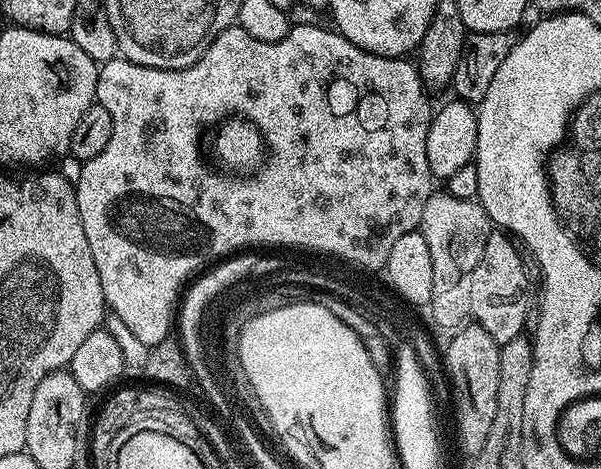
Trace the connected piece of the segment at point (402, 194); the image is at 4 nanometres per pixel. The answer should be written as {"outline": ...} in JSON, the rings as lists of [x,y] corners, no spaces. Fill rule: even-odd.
{"outline":[[[234,24],[227,27],[223,32],[219,32],[219,36],[215,36],[215,40],[209,45],[207,52],[203,52],[203,56],[199,56],[199,60],[195,60],[195,64],[191,64],[182,70],[160,70],[159,68],[151,68],[150,66],[140,66],[120,56],[112,58],[109,62],[100,63],[97,71],[96,101],[101,103],[103,108],[107,109],[111,114],[111,140],[108,141],[107,148],[99,153],[99,156],[94,156],[91,160],[81,163],[81,171],[77,179],[75,179],[77,203],[79,204],[79,216],[83,220],[83,232],[87,232],[87,244],[91,244],[91,256],[95,256],[95,268],[99,268],[99,280],[103,284],[105,305],[112,312],[114,317],[123,320],[123,324],[127,324],[127,328],[131,328],[131,333],[134,334],[137,339],[143,340],[143,344],[151,348],[155,344],[159,344],[163,339],[170,337],[171,331],[175,326],[175,315],[178,313],[183,291],[202,273],[202,271],[214,264],[220,263],[222,261],[220,258],[225,258],[228,254],[232,254],[233,256],[238,252],[245,252],[250,248],[257,248],[253,246],[261,245],[302,246],[305,250],[318,250],[321,254],[334,254],[337,258],[346,258],[347,261],[354,262],[355,265],[362,266],[365,270],[378,270],[378,272],[381,272],[384,271],[387,260],[391,256],[391,248],[395,248],[395,240],[399,240],[399,236],[407,236],[407,232],[411,232],[420,227],[420,221],[423,217],[423,208],[426,207],[428,198],[435,192],[435,186],[433,186],[435,185],[435,179],[431,172],[431,168],[427,164],[427,132],[431,128],[431,120],[435,113],[435,106],[429,103],[429,97],[431,97],[430,91],[419,76],[416,65],[414,65],[408,57],[388,58],[387,56],[372,54],[363,48],[359,48],[355,44],[351,44],[351,40],[347,40],[343,35],[337,33],[336,29],[328,29],[329,30],[324,30],[321,24],[314,24],[311,26],[290,25],[287,36],[283,36],[283,40],[279,40],[278,42],[264,42],[263,40],[255,40],[255,36],[247,36],[247,32],[243,32],[241,26]],[[230,116],[240,116],[244,118],[245,121],[252,122],[261,134],[261,139],[265,141],[267,157],[264,159],[260,169],[252,176],[226,176],[216,169],[213,169],[214,171],[208,170],[208,168],[205,167],[204,160],[201,159],[201,137],[204,136],[205,129],[207,129],[207,134],[210,128],[216,127],[218,123]]]}

